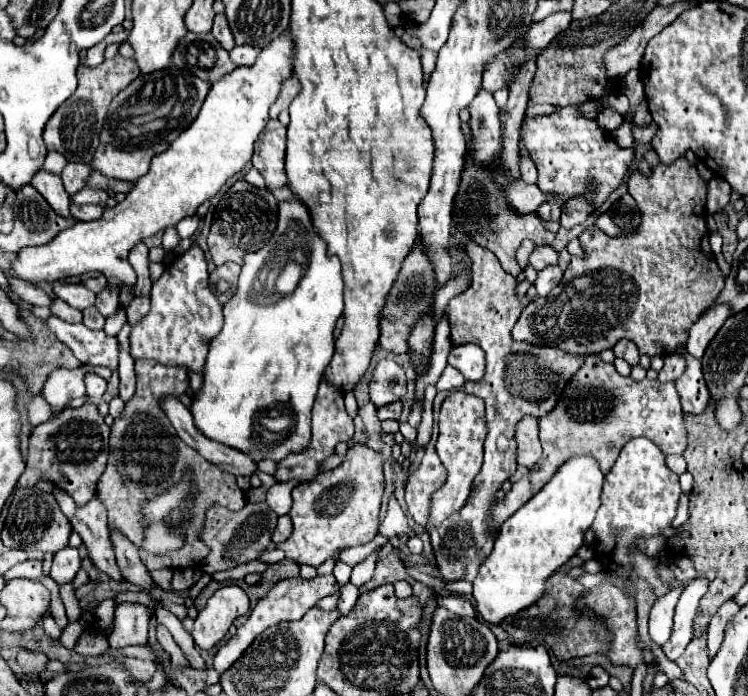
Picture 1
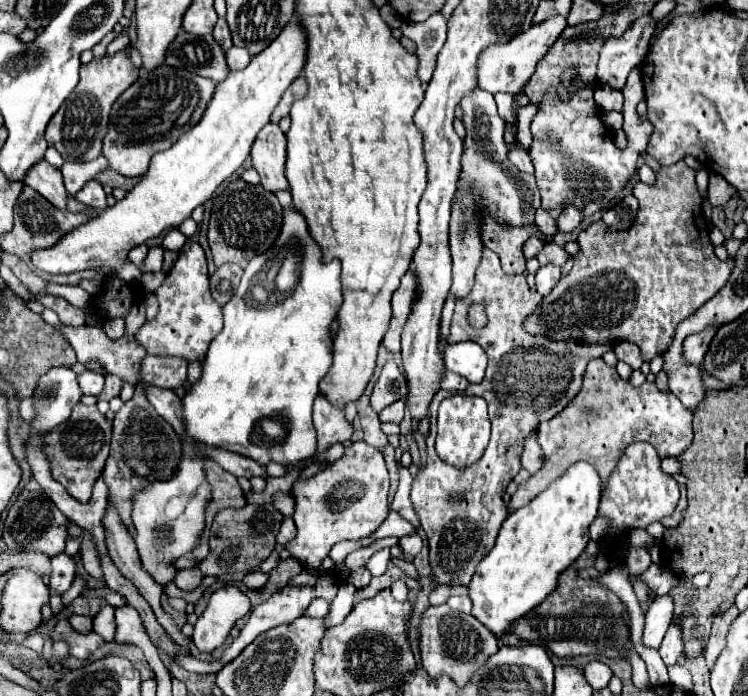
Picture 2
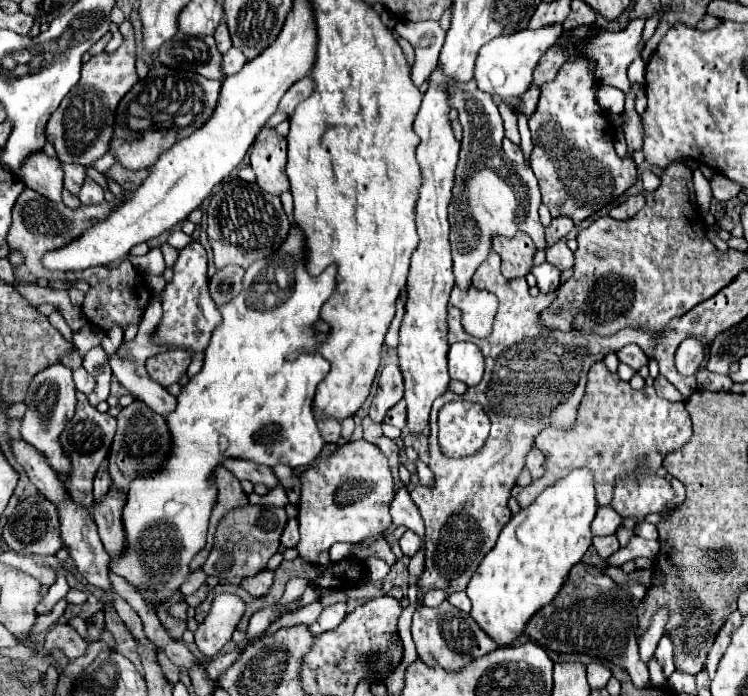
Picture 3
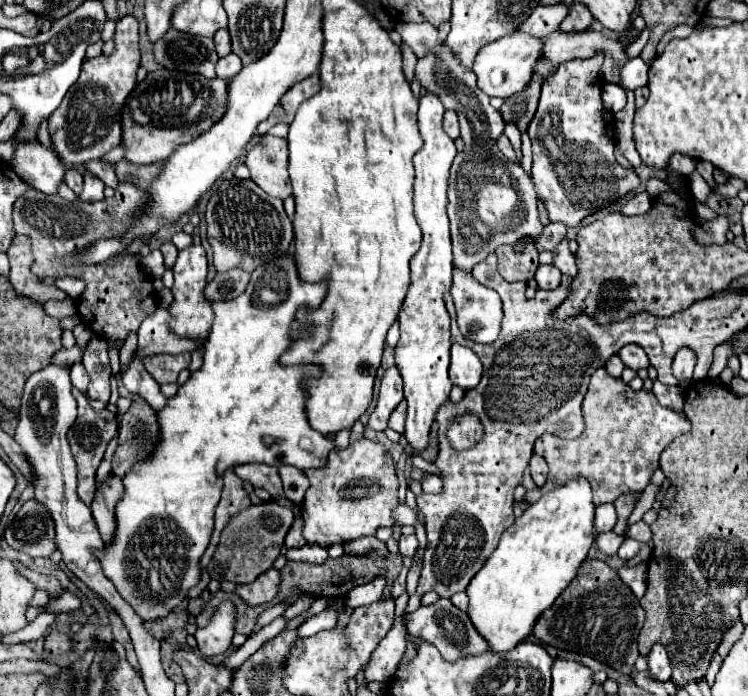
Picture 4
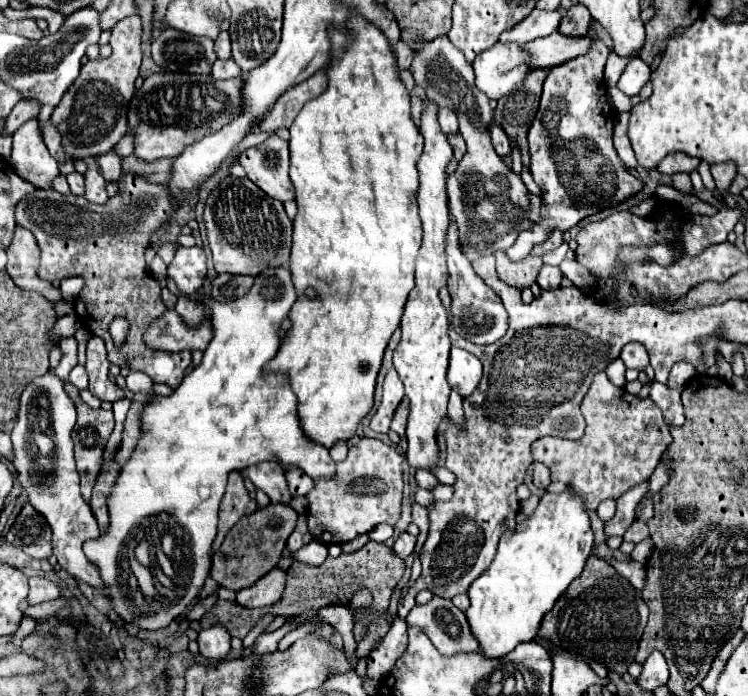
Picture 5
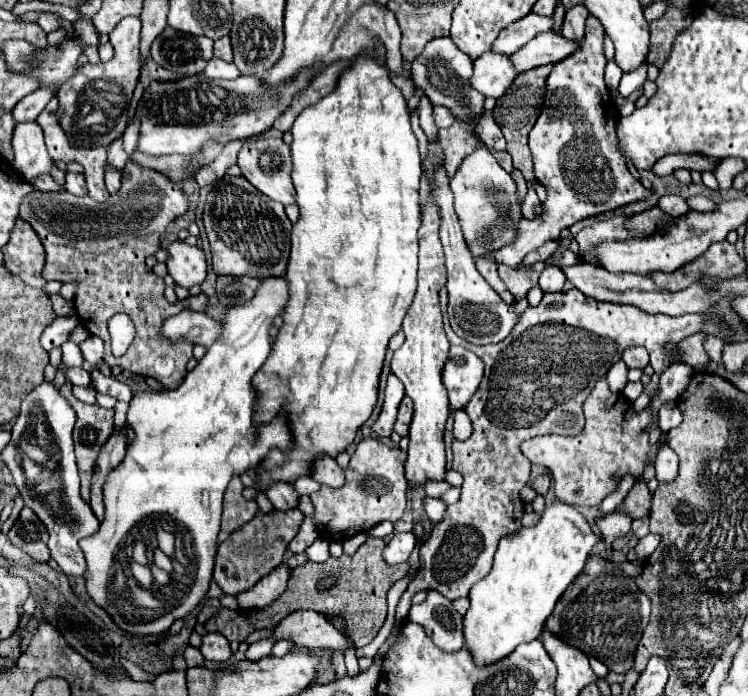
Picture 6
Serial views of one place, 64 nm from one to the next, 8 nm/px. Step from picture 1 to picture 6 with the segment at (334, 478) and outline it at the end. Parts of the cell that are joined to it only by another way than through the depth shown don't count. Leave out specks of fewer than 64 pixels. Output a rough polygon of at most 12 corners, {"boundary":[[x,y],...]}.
{"boundary":[[366,438],[344,488],[312,494],[322,538],[346,540],[406,508],[406,452]]}

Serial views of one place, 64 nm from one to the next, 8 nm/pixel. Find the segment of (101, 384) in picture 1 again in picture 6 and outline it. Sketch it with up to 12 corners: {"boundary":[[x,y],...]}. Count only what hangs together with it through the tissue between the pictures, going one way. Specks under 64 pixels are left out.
{"boundary":[[64,368],[76,386],[88,386],[90,374],[84,368]]}

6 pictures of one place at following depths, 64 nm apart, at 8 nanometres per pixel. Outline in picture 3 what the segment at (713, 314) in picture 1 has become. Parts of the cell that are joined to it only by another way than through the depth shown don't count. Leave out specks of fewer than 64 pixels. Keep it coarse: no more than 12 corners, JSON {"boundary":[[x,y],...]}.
{"boundary":[[684,340],[676,350],[676,370],[692,376],[704,358],[698,340]]}

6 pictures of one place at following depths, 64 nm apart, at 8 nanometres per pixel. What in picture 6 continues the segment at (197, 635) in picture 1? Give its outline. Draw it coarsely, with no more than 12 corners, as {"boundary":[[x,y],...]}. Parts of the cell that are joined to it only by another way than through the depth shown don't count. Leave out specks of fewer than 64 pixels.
{"boundary":[[210,632],[202,638],[202,654],[210,662],[232,656],[224,636]]}

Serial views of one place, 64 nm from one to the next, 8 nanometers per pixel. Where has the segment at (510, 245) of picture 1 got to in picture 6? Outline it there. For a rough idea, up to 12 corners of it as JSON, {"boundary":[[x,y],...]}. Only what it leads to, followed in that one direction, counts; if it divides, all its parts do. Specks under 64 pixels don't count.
{"boundary":[[544,262],[528,268],[498,266],[502,282],[516,300],[538,284]]}

